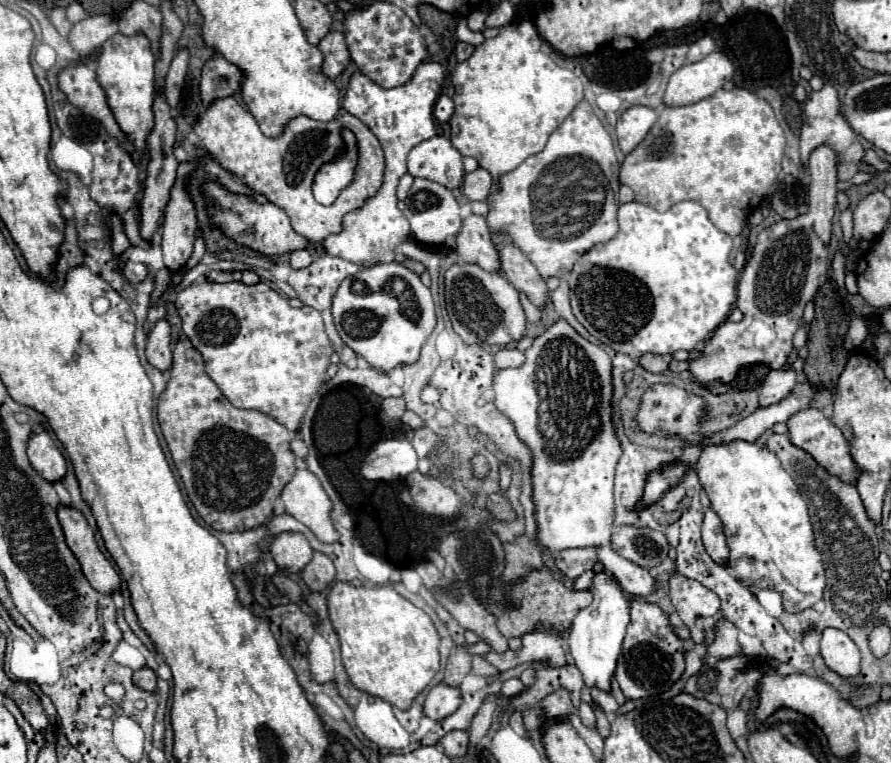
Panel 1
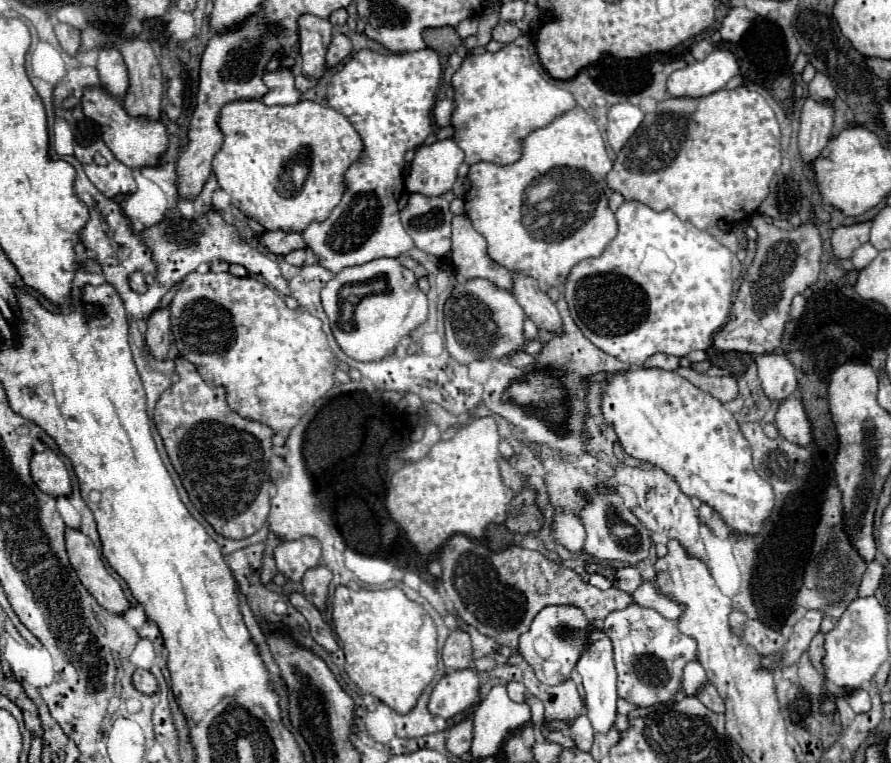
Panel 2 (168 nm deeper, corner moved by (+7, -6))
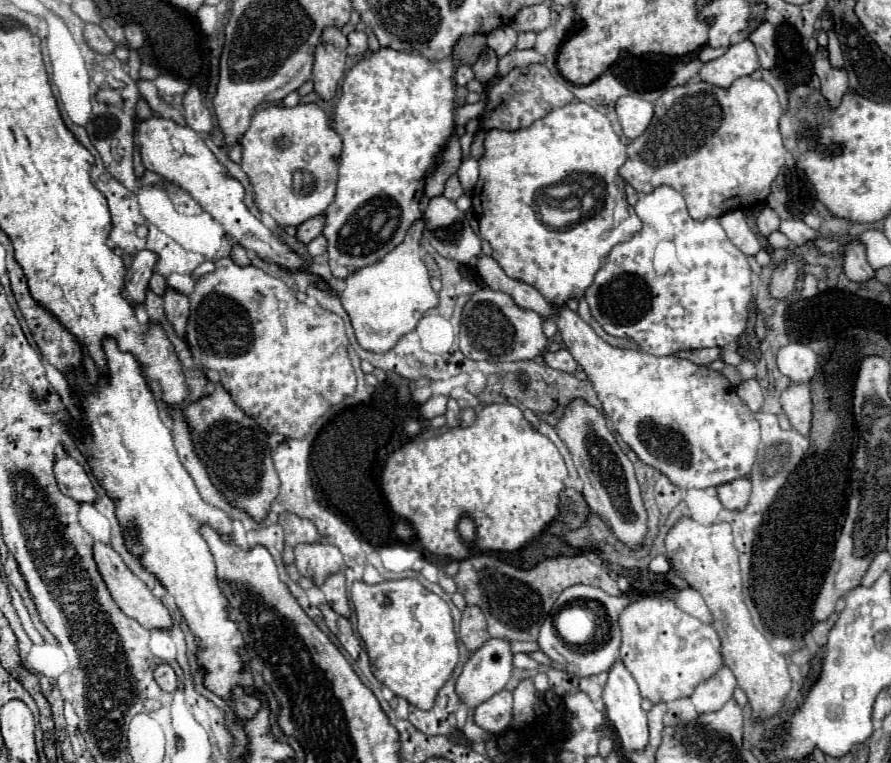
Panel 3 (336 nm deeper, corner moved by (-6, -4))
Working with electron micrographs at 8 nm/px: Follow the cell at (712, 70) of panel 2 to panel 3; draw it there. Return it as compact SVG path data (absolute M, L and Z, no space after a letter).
M743 39L727 49L725 55L703 65L699 77L717 87L729 87L737 77L751 75L759 67L759 55L749 39Z

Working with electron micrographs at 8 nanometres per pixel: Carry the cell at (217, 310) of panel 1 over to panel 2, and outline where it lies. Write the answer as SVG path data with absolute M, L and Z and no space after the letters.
M214 271L190 273L170 303L170 319L180 357L194 363L208 385L226 389L226 401L234 413L260 421L282 437L288 437L310 405L334 385L334 355L322 331L322 321L302 307L288 309L274 289L254 277L234 277Z

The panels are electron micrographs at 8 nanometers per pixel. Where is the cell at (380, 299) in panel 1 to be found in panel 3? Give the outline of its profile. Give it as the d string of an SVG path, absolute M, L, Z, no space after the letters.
M417 219L411 229L407 231L405 235L405 241L401 245L397 245L393 251L389 251L379 263L373 263L373 265L367 265L363 269L359 269L357 273L349 275L345 279L345 287L341 291L341 305L345 307L345 311L349 313L351 317L351 323L353 323L353 329L355 329L355 335L357 335L357 341L363 349L367 351L373 351L373 353L383 353L383 351L389 351L397 341L399 337L403 337L405 333L413 331L415 325L419 323L419 319L431 309L431 307L437 307L439 303L439 297L437 293L431 289L431 283L429 283L429 273L427 273L427 267L421 259L421 235L423 235L423 229L425 229L425 219Z

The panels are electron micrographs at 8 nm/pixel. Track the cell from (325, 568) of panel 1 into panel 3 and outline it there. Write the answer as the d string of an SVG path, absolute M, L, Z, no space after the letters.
M335 573L331 577L327 577L327 581L321 585L321 591L325 593L327 605L343 615L349 617L351 609L349 609L349 601L347 601L347 591L345 591L345 575L343 573Z

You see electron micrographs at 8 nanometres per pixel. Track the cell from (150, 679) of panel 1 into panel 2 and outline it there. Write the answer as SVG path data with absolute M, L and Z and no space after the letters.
M136 669L134 675L132 675L132 683L144 695L152 695L158 689L154 675L150 671L146 671L146 669Z

